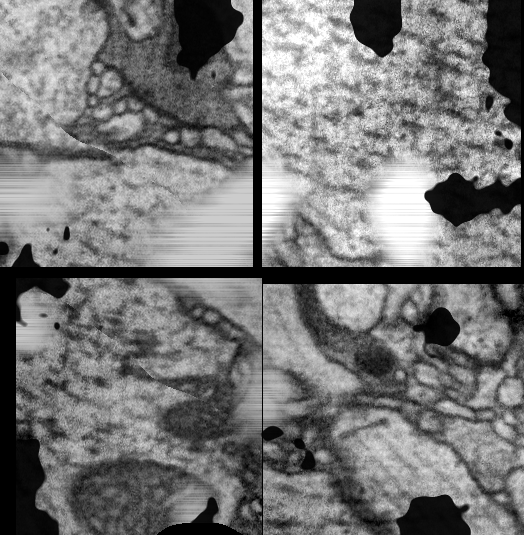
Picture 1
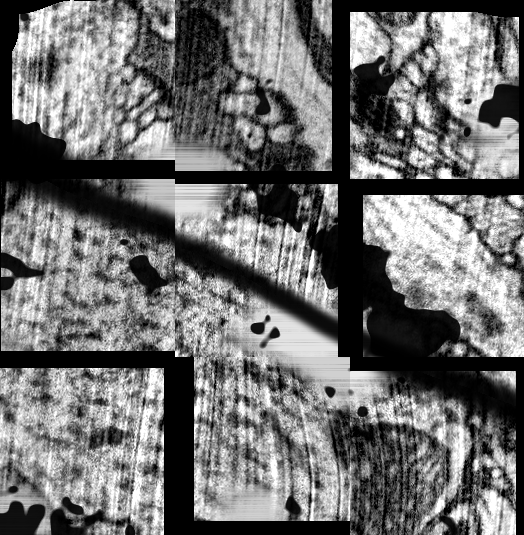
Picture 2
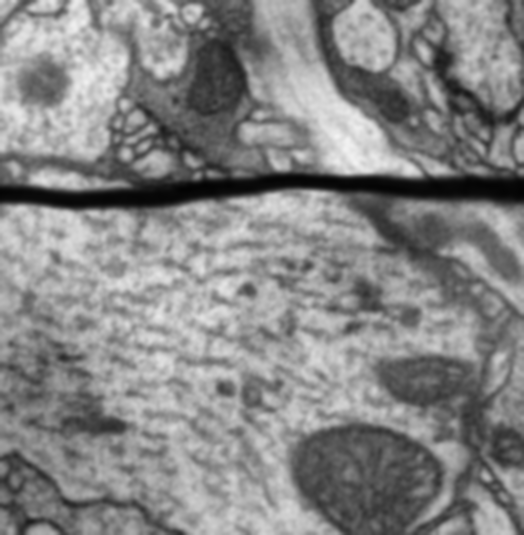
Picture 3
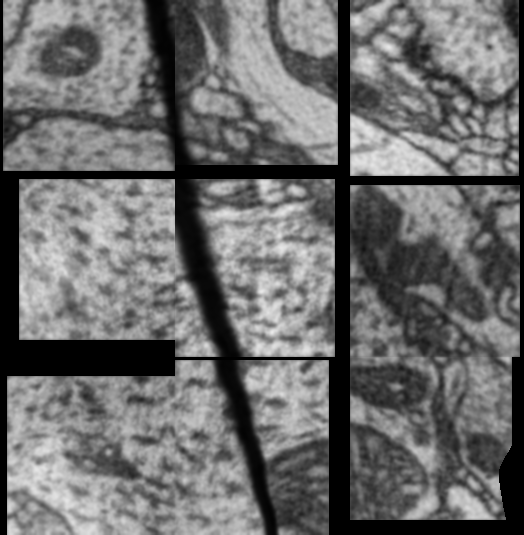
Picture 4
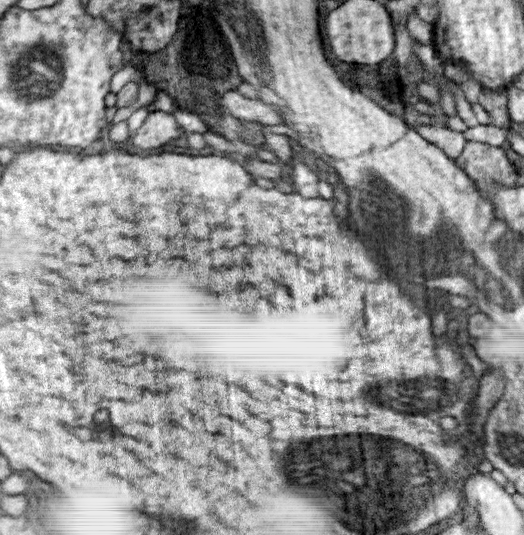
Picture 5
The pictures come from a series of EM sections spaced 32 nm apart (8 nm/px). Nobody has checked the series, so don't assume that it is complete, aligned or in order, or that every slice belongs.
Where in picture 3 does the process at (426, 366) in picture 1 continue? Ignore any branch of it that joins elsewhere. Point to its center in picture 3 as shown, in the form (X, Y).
(438, 125)

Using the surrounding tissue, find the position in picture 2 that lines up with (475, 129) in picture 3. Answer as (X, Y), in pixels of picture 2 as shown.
(461, 150)

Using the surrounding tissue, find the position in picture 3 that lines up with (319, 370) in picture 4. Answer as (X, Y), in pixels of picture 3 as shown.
(355, 338)

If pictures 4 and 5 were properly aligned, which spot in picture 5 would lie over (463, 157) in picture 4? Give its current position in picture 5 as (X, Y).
(469, 149)

